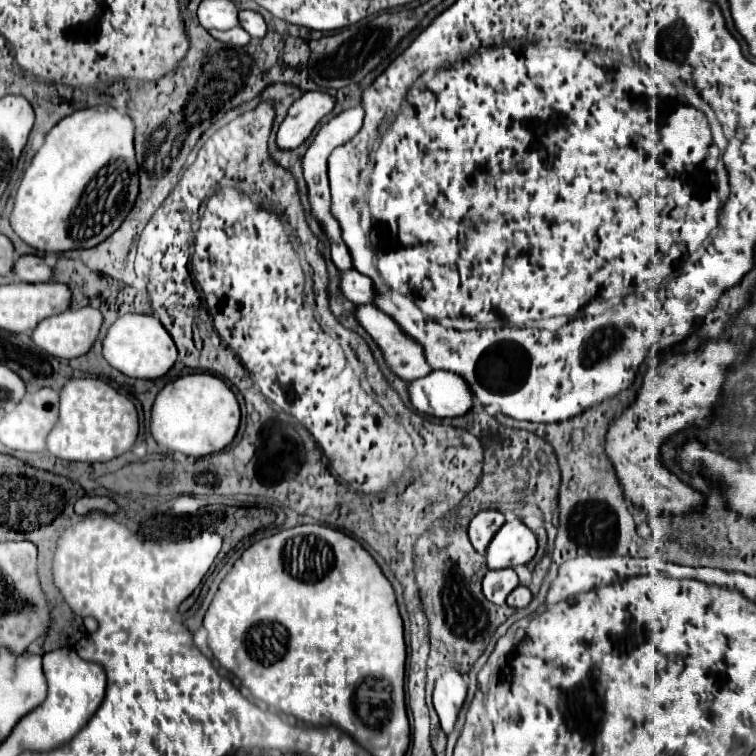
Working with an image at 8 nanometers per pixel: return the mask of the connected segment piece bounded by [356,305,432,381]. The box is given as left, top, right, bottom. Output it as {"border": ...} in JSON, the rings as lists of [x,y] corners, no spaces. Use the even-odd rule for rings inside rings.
{"border":[[[360,305],[360,307],[356,307],[356,319],[372,335],[372,339],[378,343],[378,347],[382,349],[388,365],[392,367],[392,371],[398,377],[414,381],[414,379],[420,379],[420,377],[426,377],[428,373],[432,373],[432,367],[426,363],[426,357],[424,357],[424,347],[418,341],[414,341],[410,335],[406,335],[400,329],[400,325],[390,315],[380,311],[376,305]]]}

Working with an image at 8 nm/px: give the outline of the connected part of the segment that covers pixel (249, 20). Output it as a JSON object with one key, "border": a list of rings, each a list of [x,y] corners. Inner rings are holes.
{"border":[[[240,11],[238,19],[240,19],[240,27],[244,31],[248,31],[250,37],[262,39],[266,35],[266,23],[264,23],[260,13],[256,13],[256,11]]]}

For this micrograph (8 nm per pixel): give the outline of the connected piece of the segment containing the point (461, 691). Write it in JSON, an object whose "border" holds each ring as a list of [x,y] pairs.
{"border":[[[448,671],[436,681],[432,701],[434,701],[436,713],[440,717],[442,731],[446,735],[450,735],[456,725],[456,719],[464,705],[466,693],[468,693],[468,685],[458,671]]]}

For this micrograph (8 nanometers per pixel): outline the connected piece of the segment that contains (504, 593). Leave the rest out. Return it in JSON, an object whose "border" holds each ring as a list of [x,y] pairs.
{"border":[[[496,569],[488,571],[484,577],[484,595],[488,601],[496,605],[504,605],[510,591],[514,591],[520,585],[520,579],[514,569]]]}

